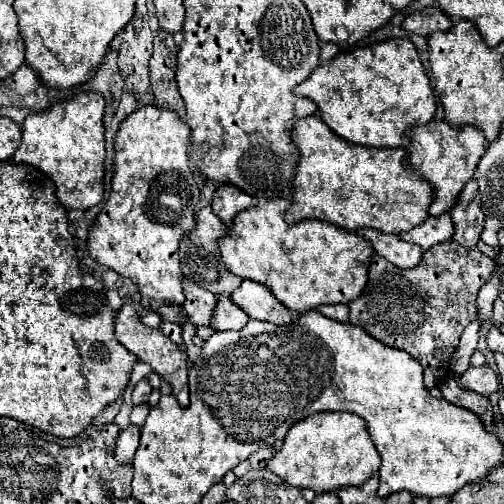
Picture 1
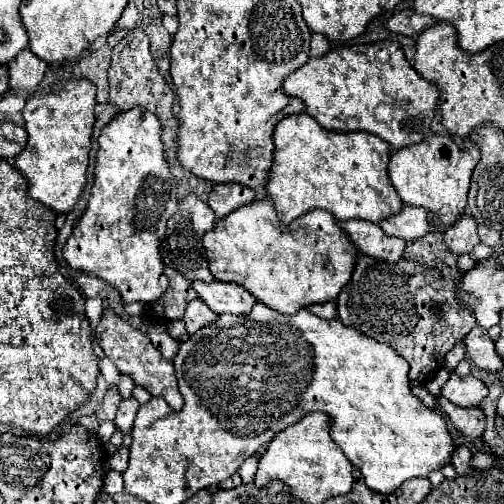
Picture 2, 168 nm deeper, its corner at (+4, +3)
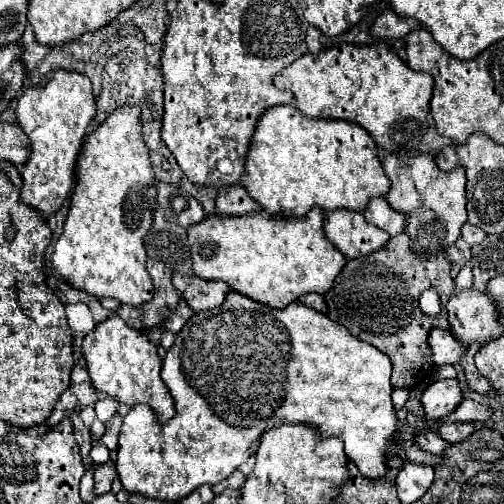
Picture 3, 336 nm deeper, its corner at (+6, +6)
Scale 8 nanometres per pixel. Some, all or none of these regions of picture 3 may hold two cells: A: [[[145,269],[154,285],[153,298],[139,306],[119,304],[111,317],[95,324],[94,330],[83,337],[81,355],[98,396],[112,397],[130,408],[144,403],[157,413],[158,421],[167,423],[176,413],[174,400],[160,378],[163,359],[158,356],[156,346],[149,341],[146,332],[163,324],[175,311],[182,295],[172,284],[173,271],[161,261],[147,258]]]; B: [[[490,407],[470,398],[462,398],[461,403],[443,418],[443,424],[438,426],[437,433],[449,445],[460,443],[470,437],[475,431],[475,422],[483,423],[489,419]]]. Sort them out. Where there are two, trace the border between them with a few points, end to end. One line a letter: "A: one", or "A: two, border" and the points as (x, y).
A: two, border (114, 312), (128, 325), (141, 329), (145, 333)
B: two, border (443, 422), (469, 422), (472, 424)

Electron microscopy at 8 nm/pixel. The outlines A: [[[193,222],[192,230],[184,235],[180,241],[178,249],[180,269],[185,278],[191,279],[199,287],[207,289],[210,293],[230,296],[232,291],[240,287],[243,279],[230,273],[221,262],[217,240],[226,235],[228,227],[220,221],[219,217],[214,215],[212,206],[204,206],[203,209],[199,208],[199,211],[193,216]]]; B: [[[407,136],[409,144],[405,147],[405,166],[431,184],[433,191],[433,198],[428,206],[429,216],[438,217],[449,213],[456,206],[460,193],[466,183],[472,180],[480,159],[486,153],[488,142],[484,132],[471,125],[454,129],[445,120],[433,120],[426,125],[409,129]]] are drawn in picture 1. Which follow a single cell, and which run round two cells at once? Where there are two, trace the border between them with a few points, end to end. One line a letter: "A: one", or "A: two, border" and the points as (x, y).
A: one
B: one

